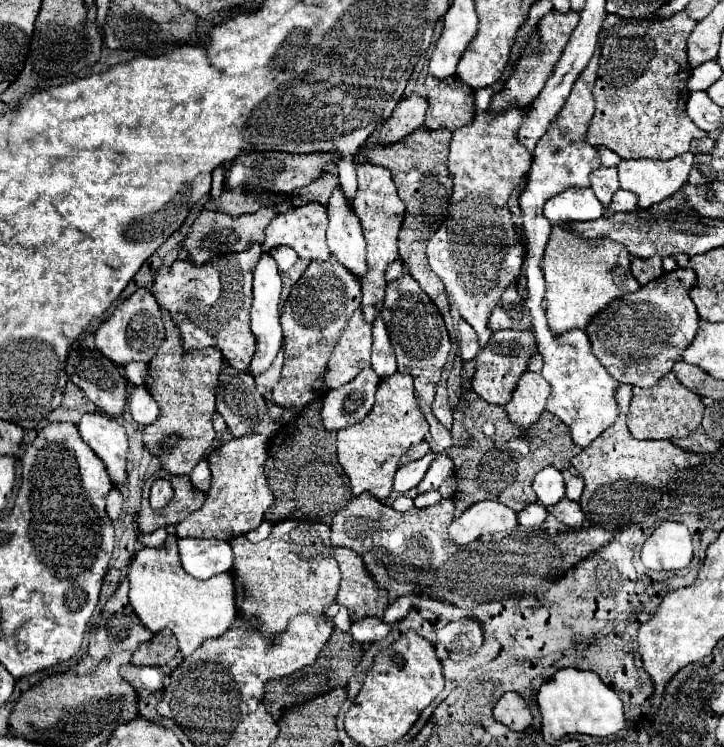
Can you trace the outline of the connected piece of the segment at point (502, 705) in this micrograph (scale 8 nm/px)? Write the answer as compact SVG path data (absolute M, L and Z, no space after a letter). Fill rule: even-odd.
M504 693L492 711L494 719L512 731L524 731L532 723L532 713L518 693Z

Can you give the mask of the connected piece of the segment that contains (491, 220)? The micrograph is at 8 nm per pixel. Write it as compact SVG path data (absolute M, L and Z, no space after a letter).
M518 109L504 111L502 115L484 111L478 113L470 125L452 133L448 171L454 189L450 209L440 229L430 237L426 249L428 263L446 285L450 301L478 333L480 349L492 335L486 327L486 319L494 303L498 303L502 291L520 277L522 271L524 251L514 235L510 209L506 207L510 191L522 181L522 175L528 173L532 163L532 155L516 139L522 119L524 111Z

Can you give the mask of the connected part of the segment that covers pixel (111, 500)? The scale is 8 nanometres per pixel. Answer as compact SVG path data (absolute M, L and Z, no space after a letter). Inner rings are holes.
M114 487L114 489L108 493L108 505L106 505L106 513L110 515L110 519L112 519L112 521L116 521L116 519L118 519L120 511L122 511L122 501L124 501L122 493Z

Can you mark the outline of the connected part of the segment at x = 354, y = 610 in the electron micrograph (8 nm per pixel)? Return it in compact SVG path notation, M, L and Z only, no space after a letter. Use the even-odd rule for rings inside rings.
M334 547L334 559L342 571L336 601L348 609L352 619L362 619L366 615L382 619L382 611L388 603L388 591L376 585L372 575L364 569L362 557L352 549Z

